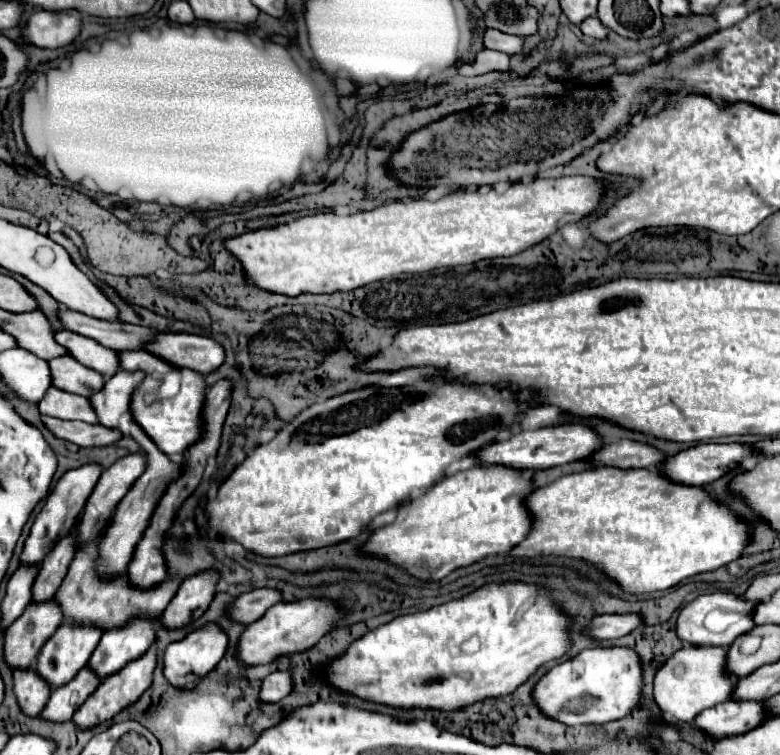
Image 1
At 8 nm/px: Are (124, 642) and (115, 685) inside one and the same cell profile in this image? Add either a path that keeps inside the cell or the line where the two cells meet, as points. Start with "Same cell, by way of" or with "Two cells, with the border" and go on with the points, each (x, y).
Two cells, with the border (102, 680), (118, 673), (131, 661), (143, 657), (151, 648), (151, 645), (155, 644)

